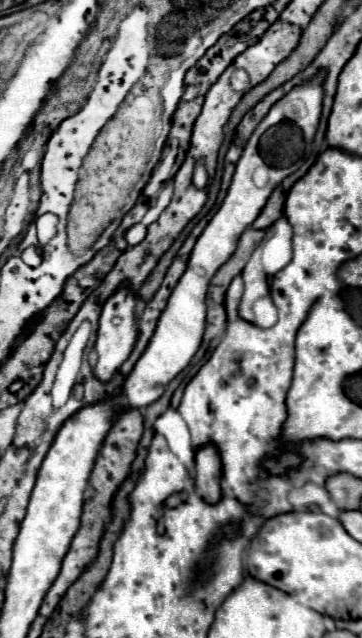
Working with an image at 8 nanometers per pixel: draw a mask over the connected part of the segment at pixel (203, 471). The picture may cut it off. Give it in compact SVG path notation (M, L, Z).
M205 445L197 451L195 455L195 465L197 465L197 477L195 477L195 487L199 495L207 503L217 503L221 499L221 459L219 453L213 445Z

